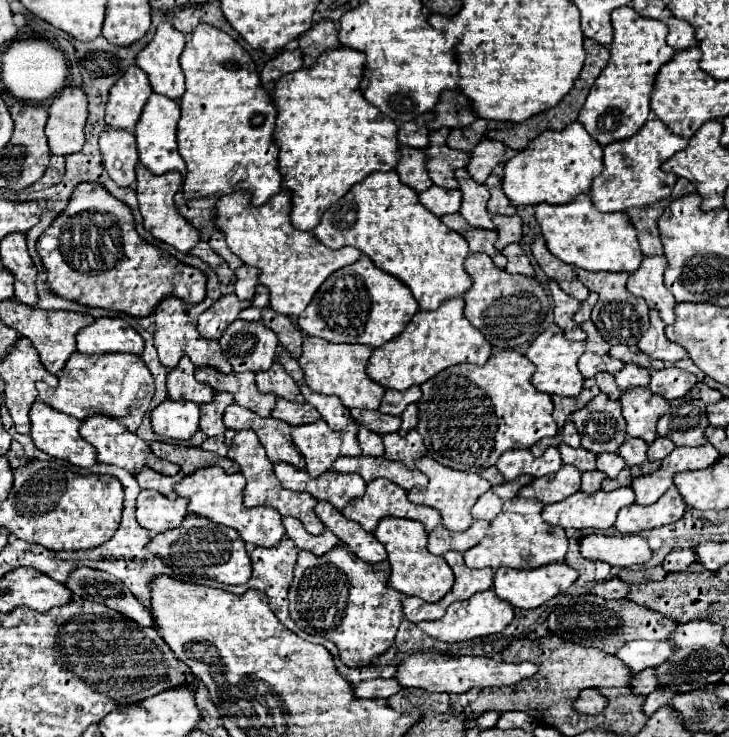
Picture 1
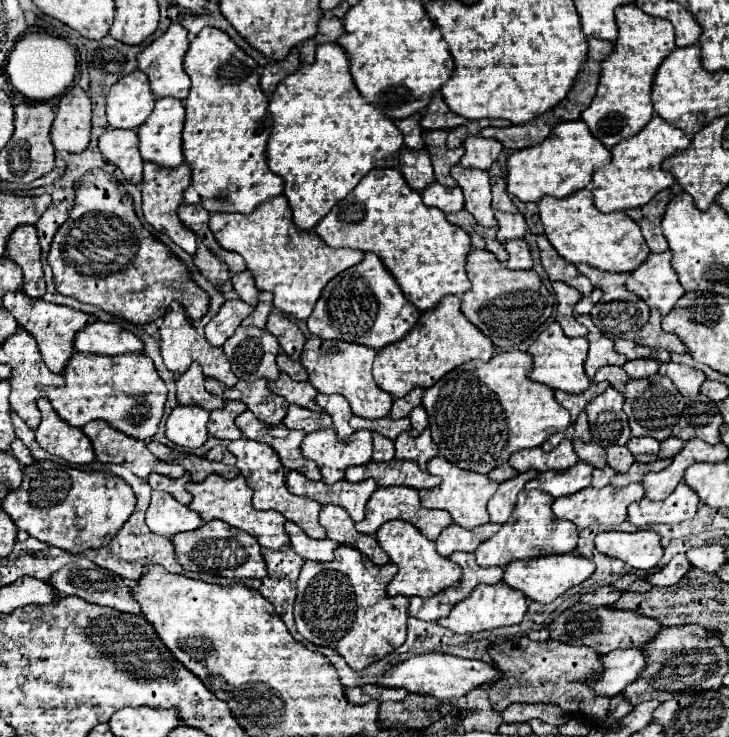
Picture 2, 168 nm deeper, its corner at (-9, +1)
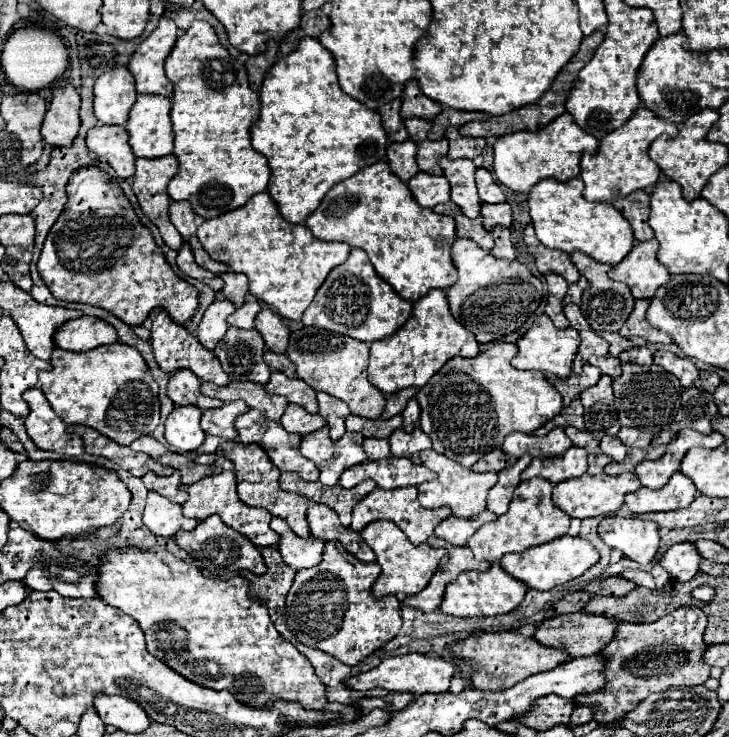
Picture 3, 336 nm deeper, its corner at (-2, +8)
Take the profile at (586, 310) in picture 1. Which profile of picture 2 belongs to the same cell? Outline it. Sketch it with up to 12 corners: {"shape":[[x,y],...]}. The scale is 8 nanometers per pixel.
{"shape":[[594,289],[576,303],[574,313],[590,313],[602,291]]}

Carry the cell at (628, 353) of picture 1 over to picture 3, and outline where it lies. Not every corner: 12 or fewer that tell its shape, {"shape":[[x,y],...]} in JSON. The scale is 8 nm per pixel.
{"shape":[[605,332],[611,344],[609,354],[619,356],[631,346],[647,346],[643,338],[623,338],[617,332]]}

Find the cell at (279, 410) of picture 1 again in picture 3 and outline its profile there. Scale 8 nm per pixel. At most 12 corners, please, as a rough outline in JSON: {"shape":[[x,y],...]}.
{"shape":[[289,404],[281,424],[287,432],[309,434],[327,422],[299,404]]}

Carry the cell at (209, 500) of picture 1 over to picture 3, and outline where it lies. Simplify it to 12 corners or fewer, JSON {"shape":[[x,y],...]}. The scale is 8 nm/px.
{"shape":[[233,472],[185,486],[187,518],[211,514],[255,546],[275,546],[271,514],[243,504]]}

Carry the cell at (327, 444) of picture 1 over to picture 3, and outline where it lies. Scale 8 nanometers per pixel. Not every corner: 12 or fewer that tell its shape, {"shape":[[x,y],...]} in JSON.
{"shape":[[329,428],[303,436],[299,452],[315,462],[321,484],[367,460],[361,432],[331,440]]}

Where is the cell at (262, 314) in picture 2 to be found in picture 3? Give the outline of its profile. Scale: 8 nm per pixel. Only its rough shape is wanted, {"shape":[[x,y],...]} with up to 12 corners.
{"shape":[[247,294],[245,304],[229,318],[229,326],[253,328],[261,304]]}

